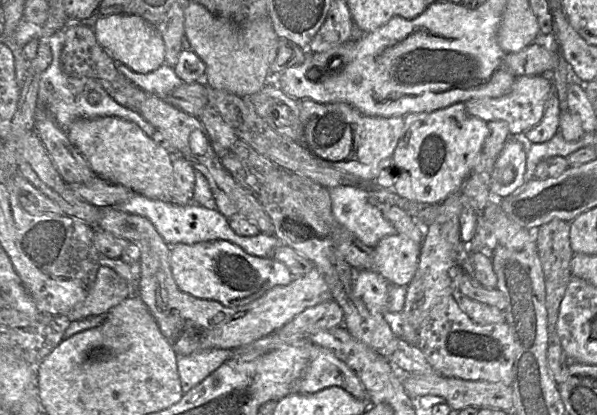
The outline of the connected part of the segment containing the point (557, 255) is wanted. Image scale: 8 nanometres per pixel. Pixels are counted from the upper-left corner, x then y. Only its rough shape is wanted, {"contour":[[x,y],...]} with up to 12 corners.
{"contour":[[570,223],[536,230],[549,342],[571,278]]}

